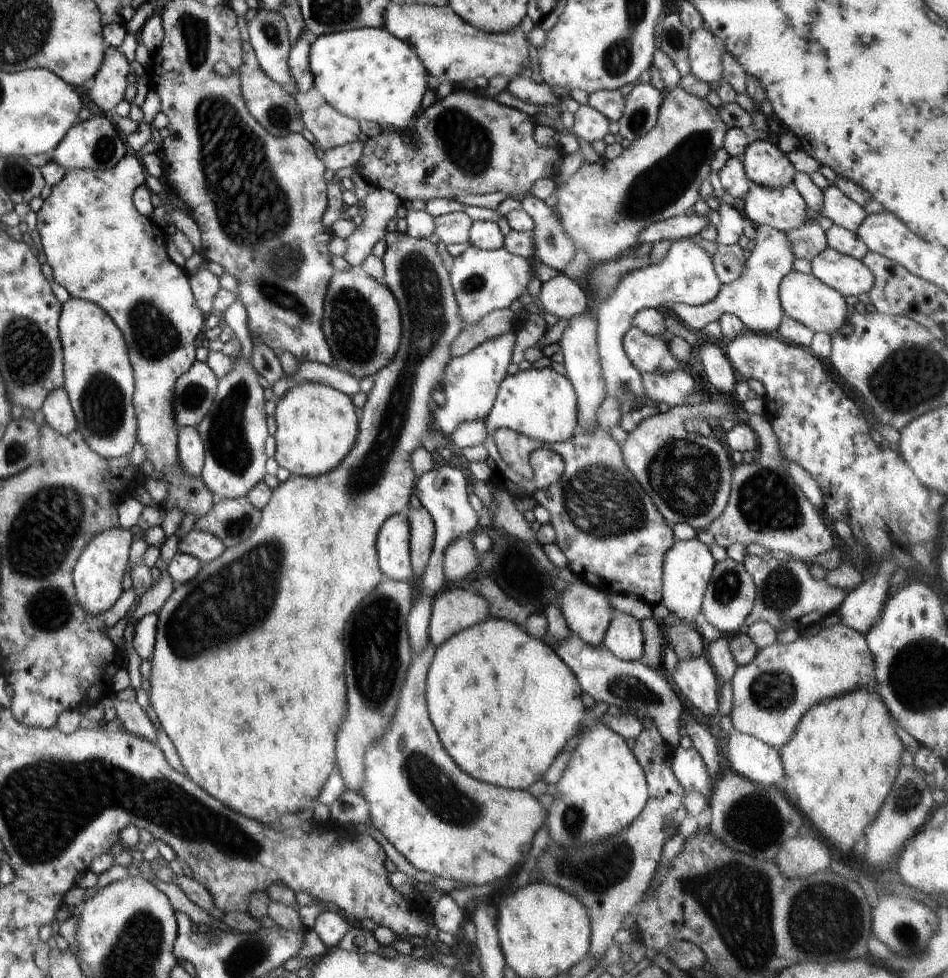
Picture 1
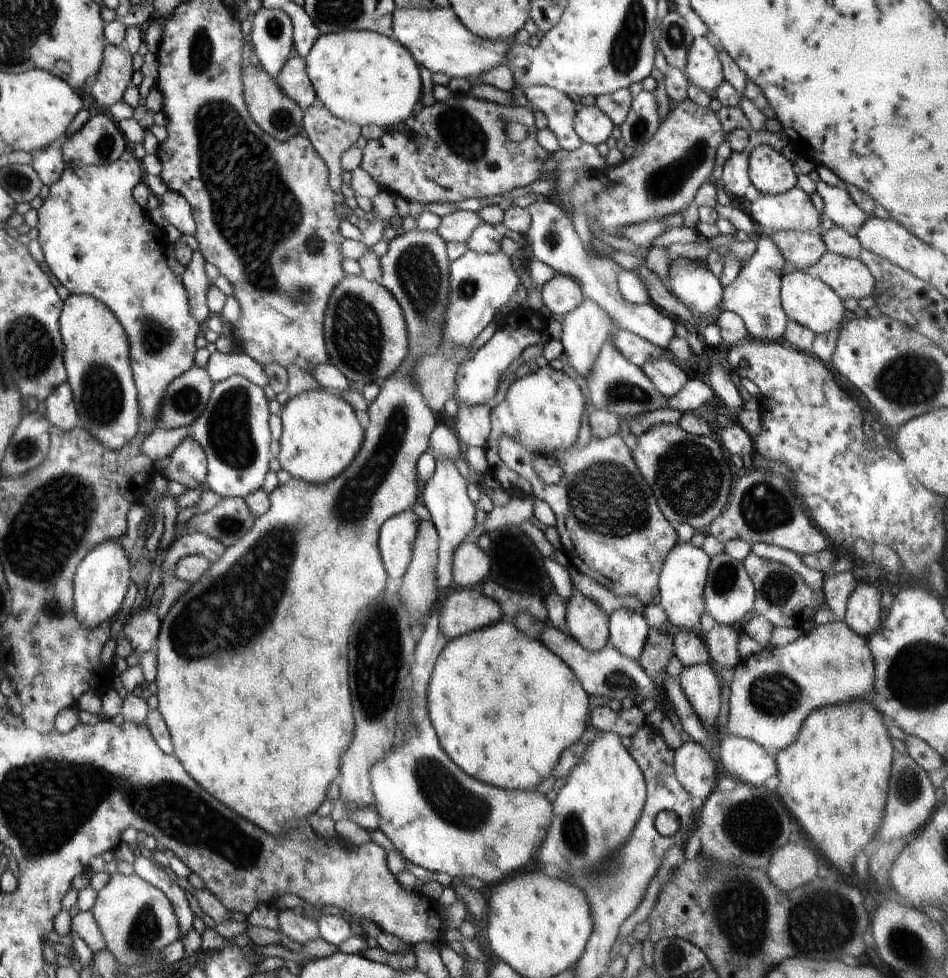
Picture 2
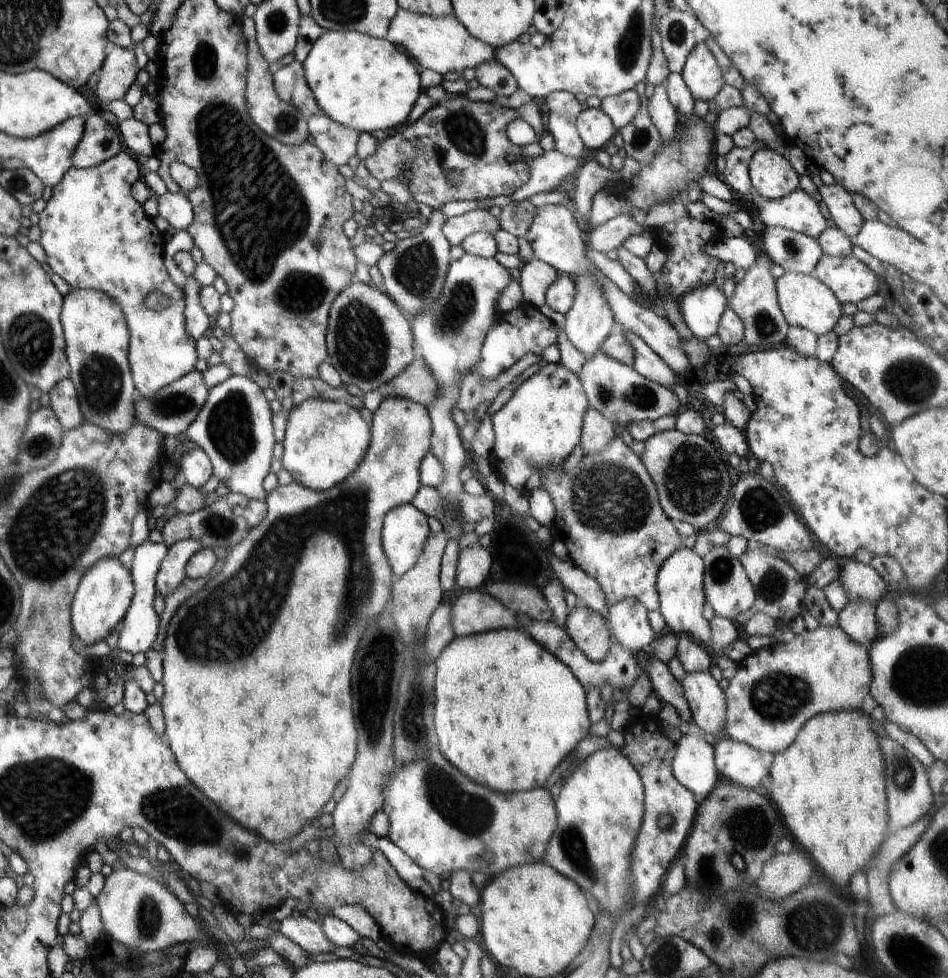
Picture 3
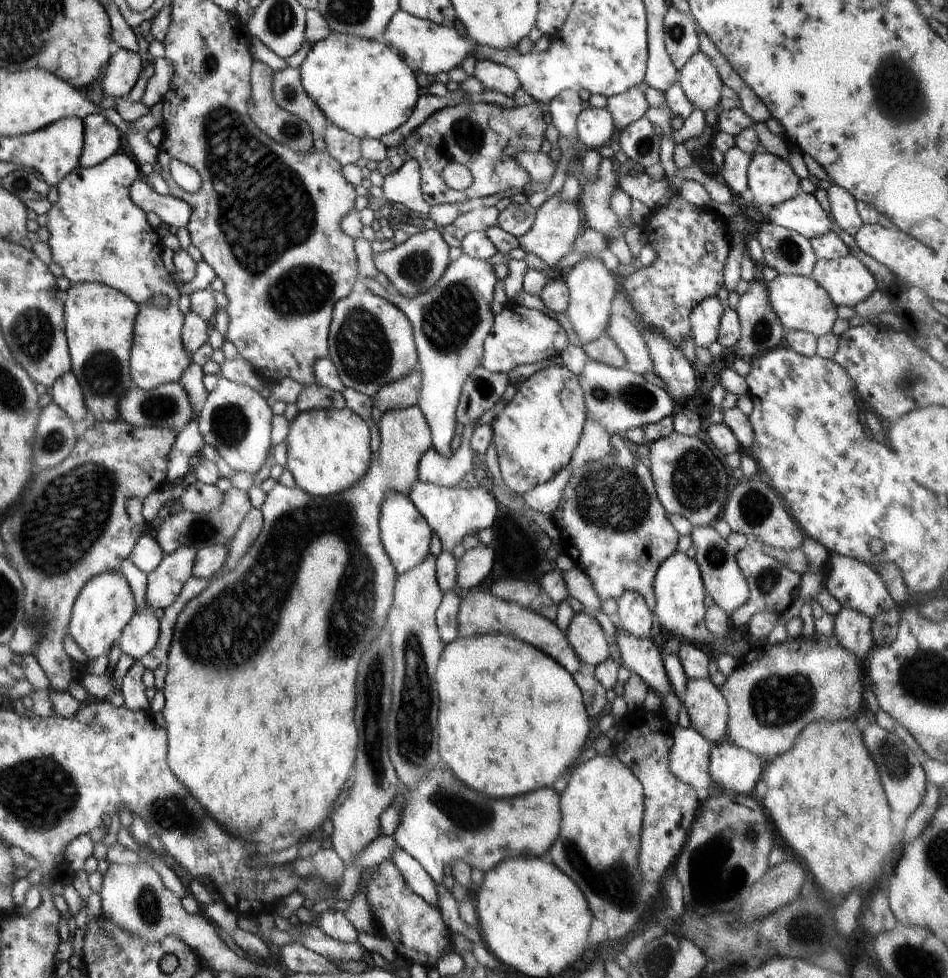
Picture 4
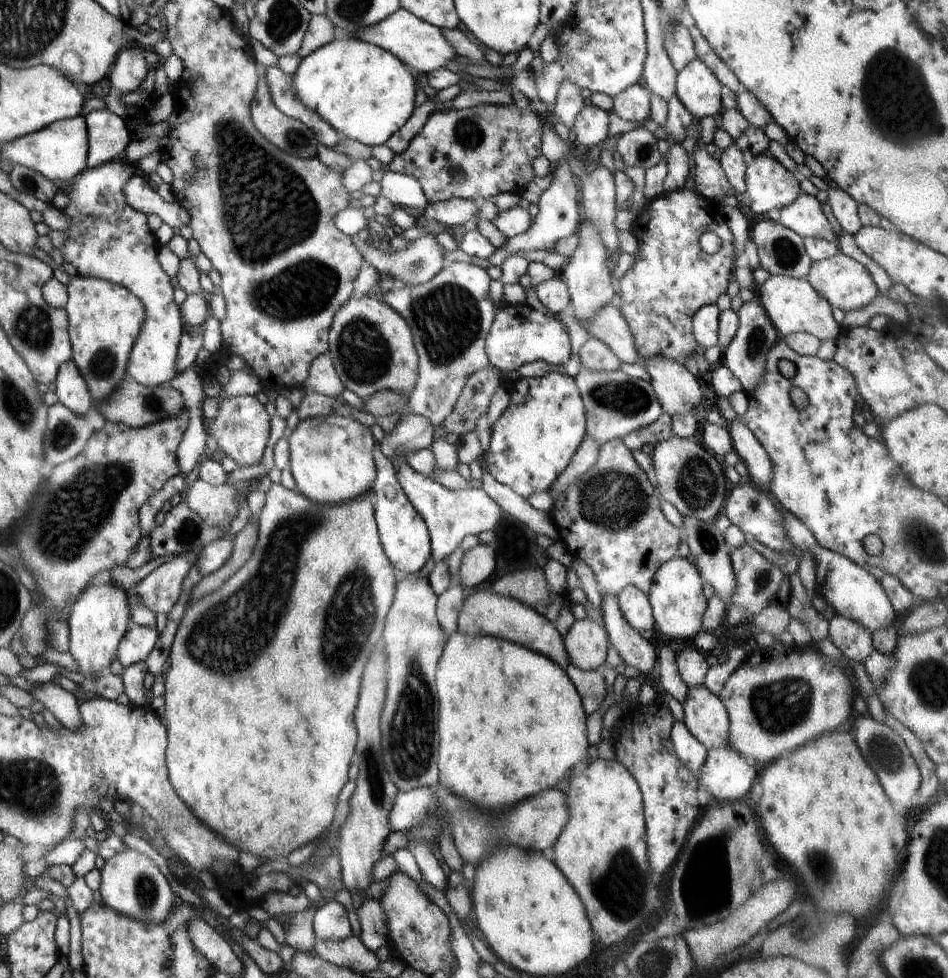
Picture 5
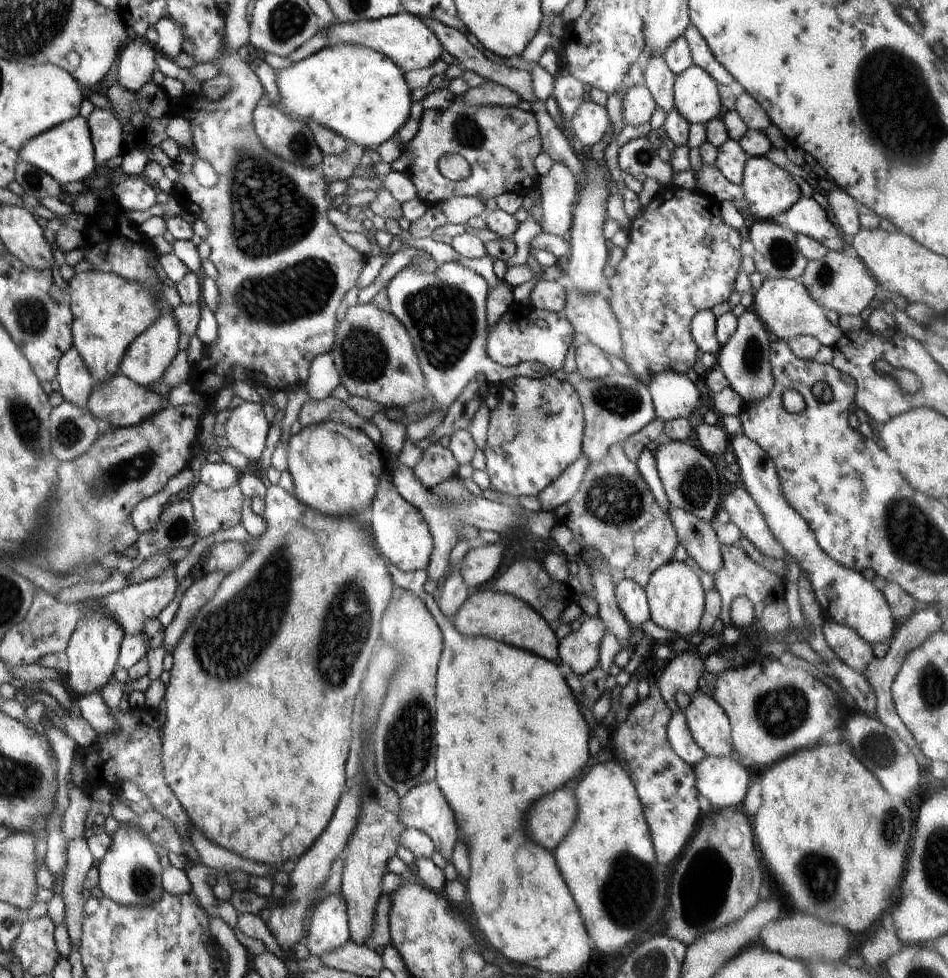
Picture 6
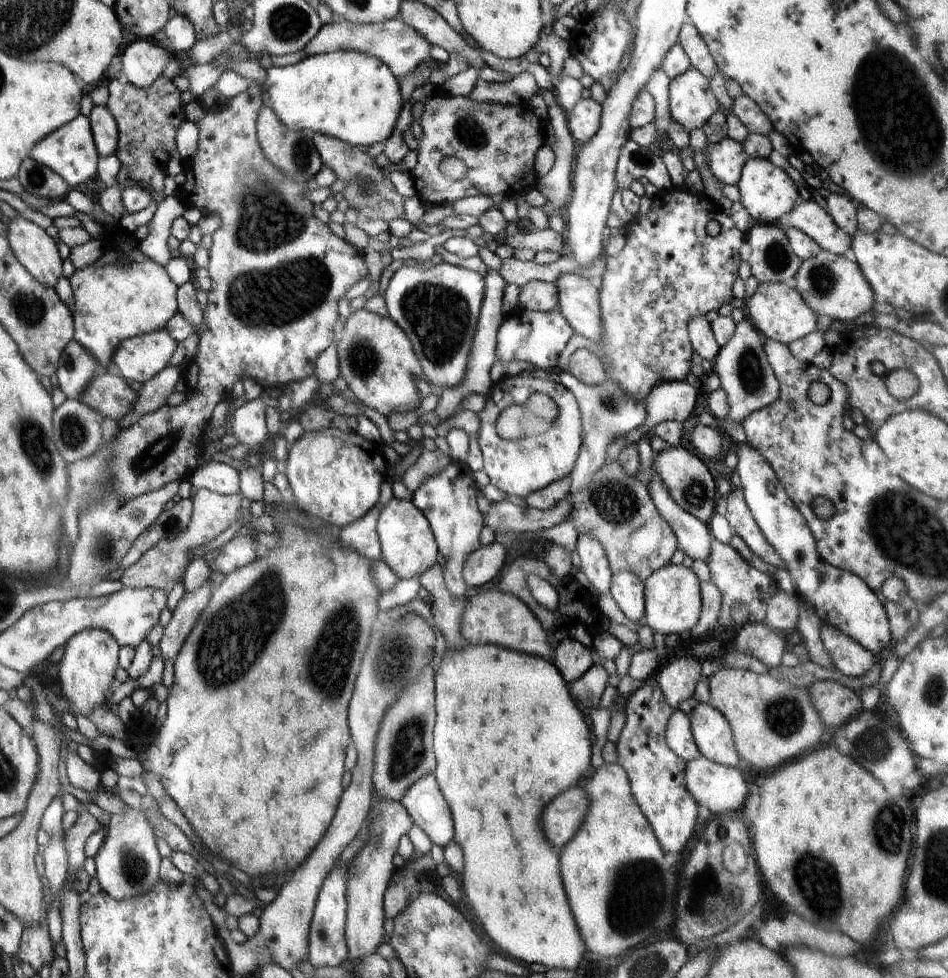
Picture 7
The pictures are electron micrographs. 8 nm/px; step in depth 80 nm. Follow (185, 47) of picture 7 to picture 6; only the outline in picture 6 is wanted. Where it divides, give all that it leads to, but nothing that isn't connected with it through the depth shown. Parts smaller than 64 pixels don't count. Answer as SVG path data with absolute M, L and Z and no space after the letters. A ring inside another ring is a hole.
M166 16L163 20L156 22L152 31L152 43L157 51L165 57L172 59L182 53L182 40L184 30L180 24Z

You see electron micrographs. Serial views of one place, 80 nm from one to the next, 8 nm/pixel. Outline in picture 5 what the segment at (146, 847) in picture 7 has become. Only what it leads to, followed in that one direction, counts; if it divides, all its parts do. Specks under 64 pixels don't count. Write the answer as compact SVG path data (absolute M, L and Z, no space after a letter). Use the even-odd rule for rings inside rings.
M126 847L126 850L106 860L100 872L100 894L104 906L146 924L162 924L168 916L172 916L172 906L176 904L177 897L158 866L144 854Z

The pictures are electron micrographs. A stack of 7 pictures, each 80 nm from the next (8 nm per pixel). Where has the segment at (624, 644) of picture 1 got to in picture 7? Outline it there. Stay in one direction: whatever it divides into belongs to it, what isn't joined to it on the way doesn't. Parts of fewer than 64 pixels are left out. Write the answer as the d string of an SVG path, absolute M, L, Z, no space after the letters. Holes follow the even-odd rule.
M633 572L613 573L609 593L628 620L637 622L642 618L645 607L643 582Z

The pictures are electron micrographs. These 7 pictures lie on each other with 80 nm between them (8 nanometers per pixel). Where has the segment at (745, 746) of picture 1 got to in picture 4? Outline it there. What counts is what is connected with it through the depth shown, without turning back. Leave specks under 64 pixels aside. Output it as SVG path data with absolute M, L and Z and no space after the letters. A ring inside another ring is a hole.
M714 743L710 749L709 777L716 782L724 793L750 795L754 793L756 783L762 779L763 766L760 759L739 746L727 743Z

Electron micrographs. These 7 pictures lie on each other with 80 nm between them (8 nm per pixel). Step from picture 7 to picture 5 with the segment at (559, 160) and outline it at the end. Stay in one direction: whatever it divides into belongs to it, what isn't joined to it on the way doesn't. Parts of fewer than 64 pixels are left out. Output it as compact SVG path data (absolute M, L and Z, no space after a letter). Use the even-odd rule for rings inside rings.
M562 160L554 168L552 173L552 181L548 189L542 194L538 200L538 214L534 218L534 223L522 235L513 237L508 241L506 247L501 248L504 252L535 252L546 251L554 252L554 244L558 240L564 240L578 232L578 226L582 220L582 210L580 206L580 194L578 183L572 182L572 174L570 166Z

